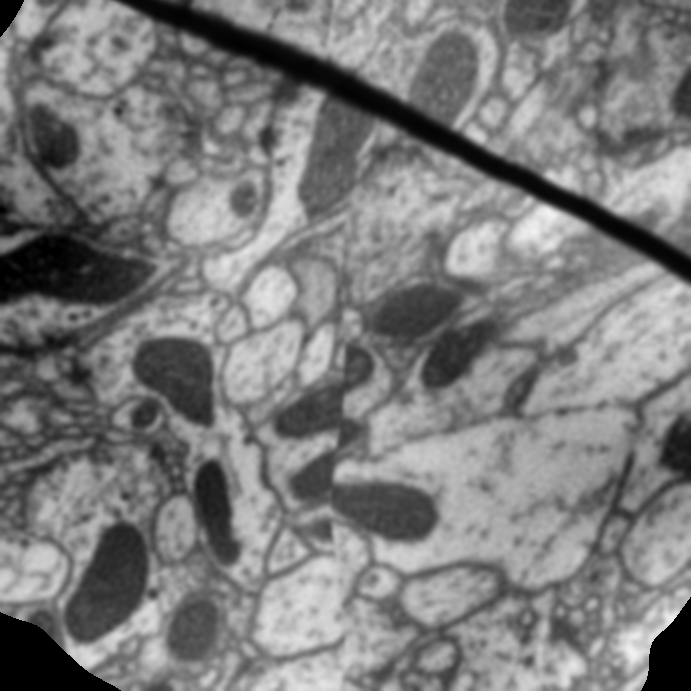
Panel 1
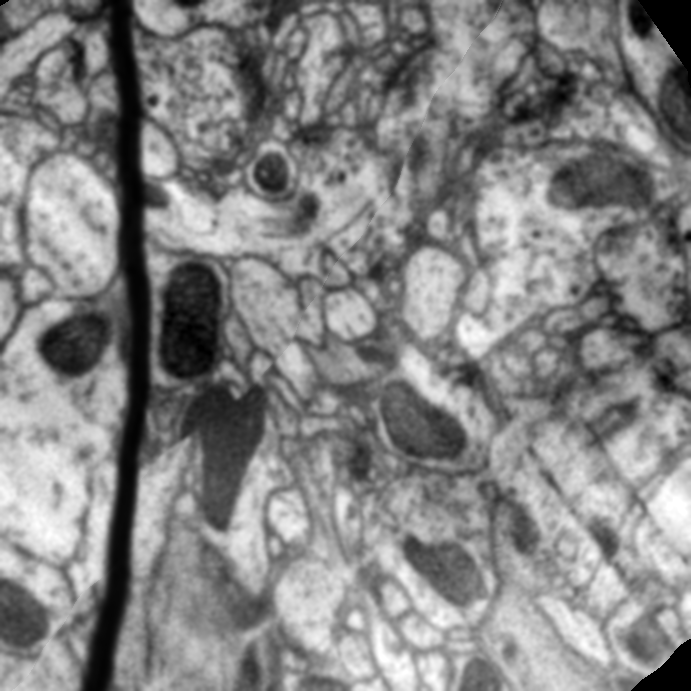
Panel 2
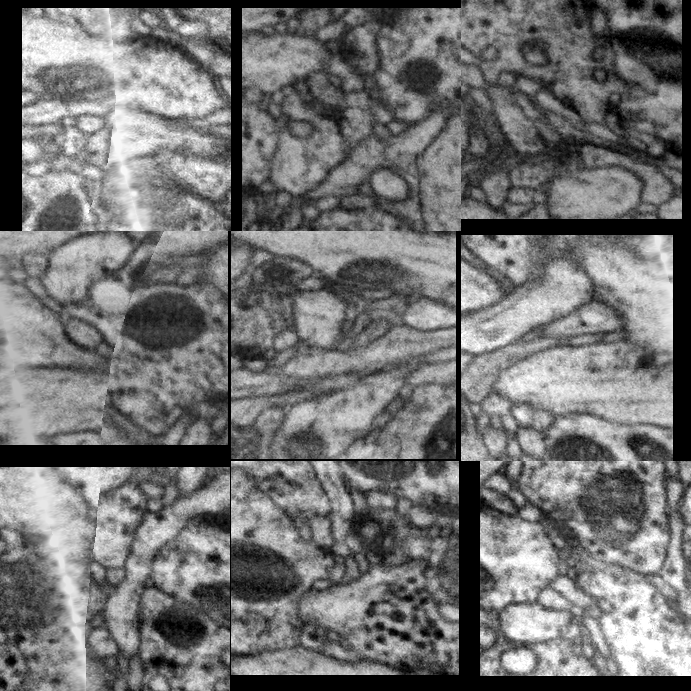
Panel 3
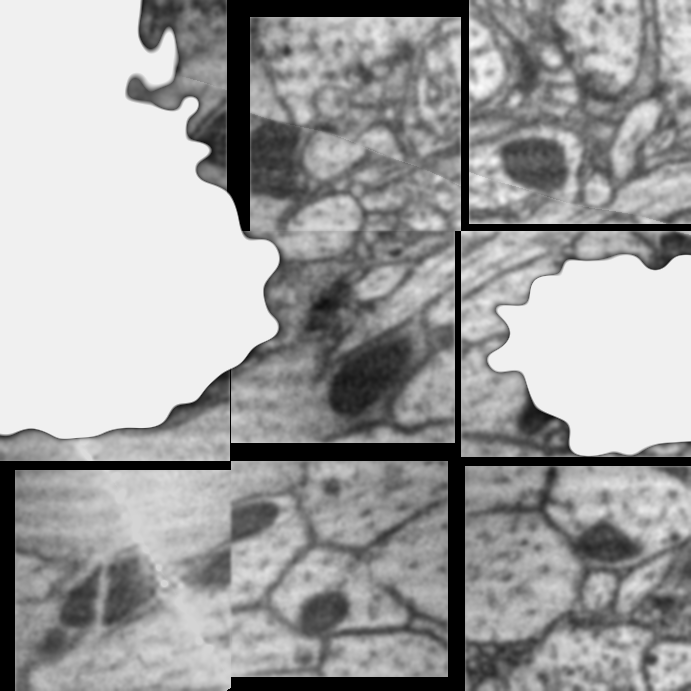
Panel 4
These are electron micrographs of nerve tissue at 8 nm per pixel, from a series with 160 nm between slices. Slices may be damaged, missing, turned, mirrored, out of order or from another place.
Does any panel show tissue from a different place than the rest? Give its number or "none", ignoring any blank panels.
3

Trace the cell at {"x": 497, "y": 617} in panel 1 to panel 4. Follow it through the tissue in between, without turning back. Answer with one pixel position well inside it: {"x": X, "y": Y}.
{"x": 580, "y": 662}

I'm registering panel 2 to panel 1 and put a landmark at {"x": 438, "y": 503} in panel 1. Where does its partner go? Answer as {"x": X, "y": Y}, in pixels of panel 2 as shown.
{"x": 70, "y": 379}

